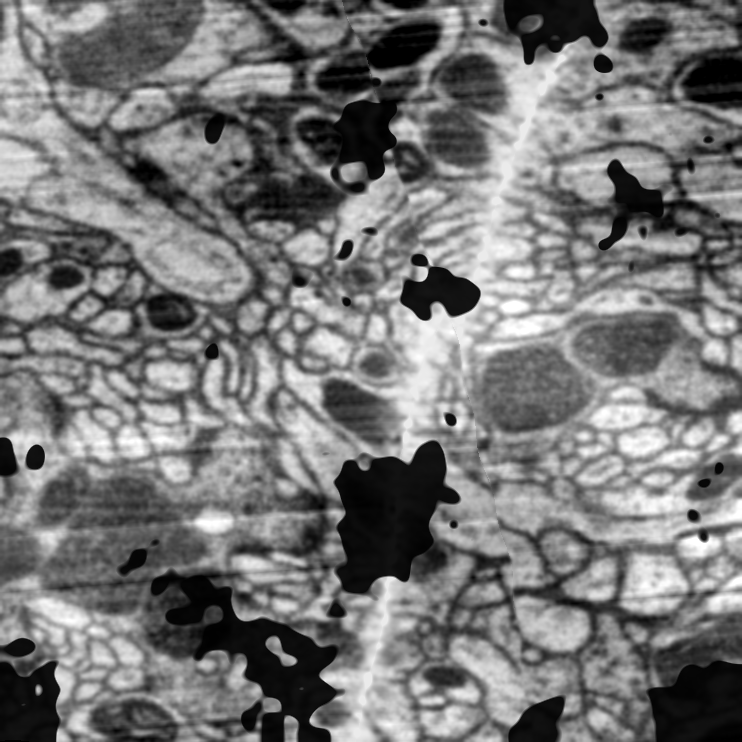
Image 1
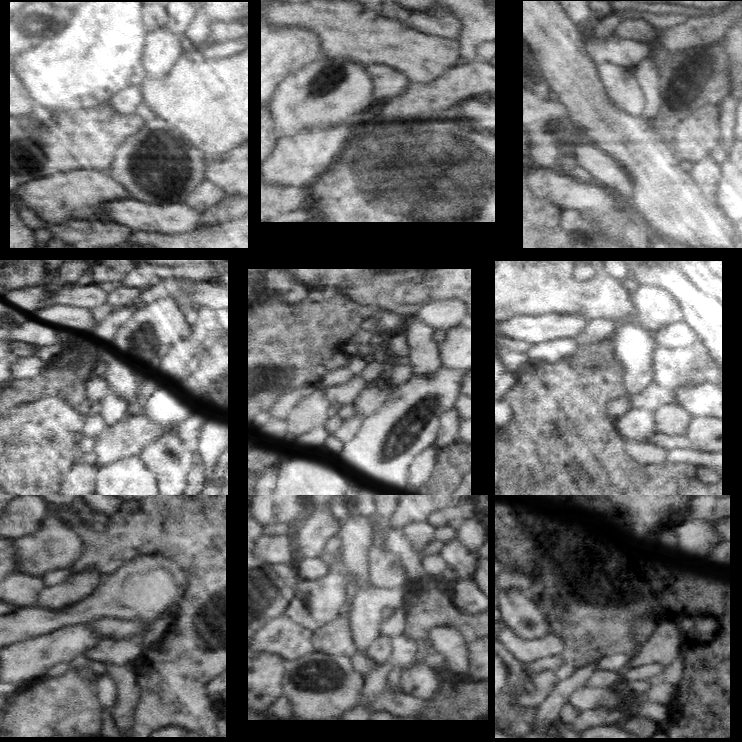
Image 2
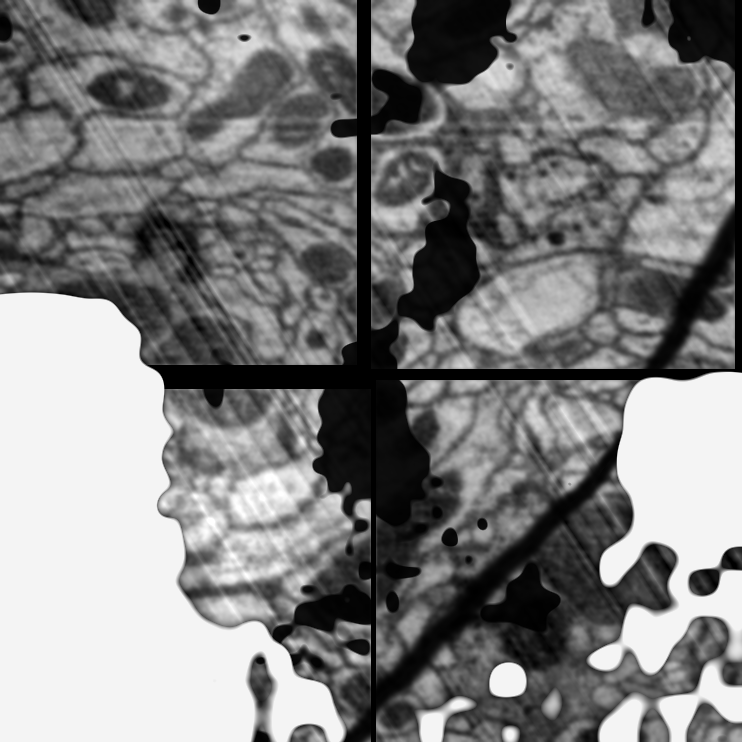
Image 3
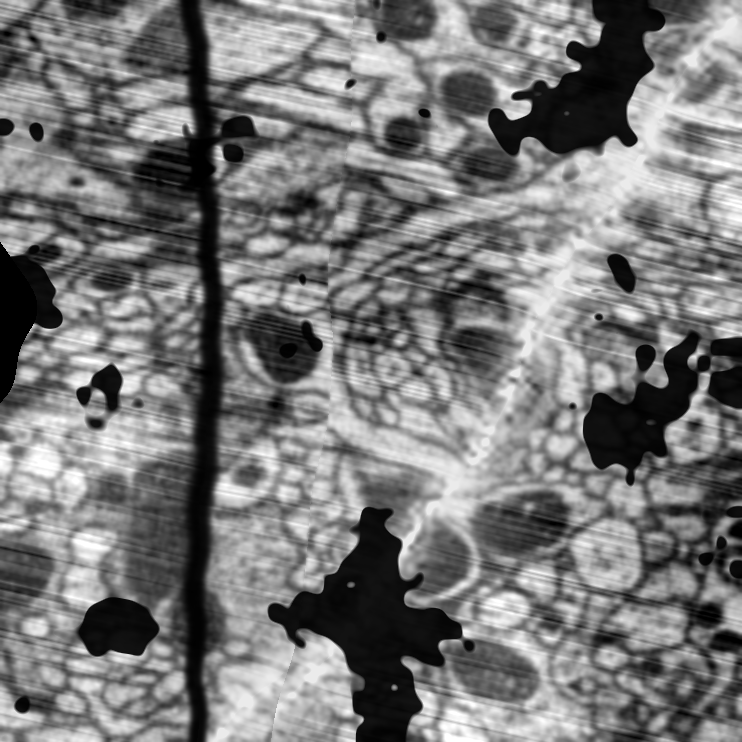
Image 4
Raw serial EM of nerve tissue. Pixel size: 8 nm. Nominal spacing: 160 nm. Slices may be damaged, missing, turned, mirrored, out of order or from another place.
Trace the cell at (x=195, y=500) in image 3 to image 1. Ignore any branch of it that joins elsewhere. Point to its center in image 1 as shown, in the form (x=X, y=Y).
(x=565, y=546)

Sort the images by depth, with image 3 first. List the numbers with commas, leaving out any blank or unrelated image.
3, 1, 4, 2

